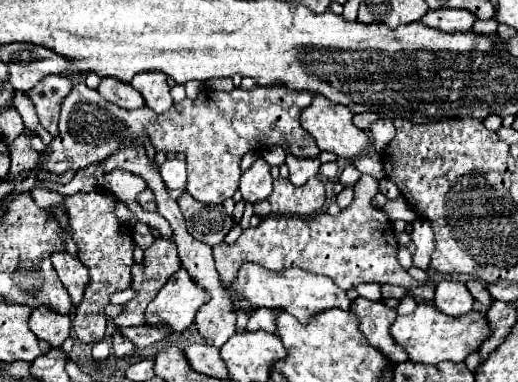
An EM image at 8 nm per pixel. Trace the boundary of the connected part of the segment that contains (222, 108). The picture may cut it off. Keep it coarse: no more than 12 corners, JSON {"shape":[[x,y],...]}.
{"shape":[[76,83],[38,167],[110,157],[126,137],[186,155],[186,191],[236,193],[240,159],[320,155],[308,91],[202,91],[158,115]]}

